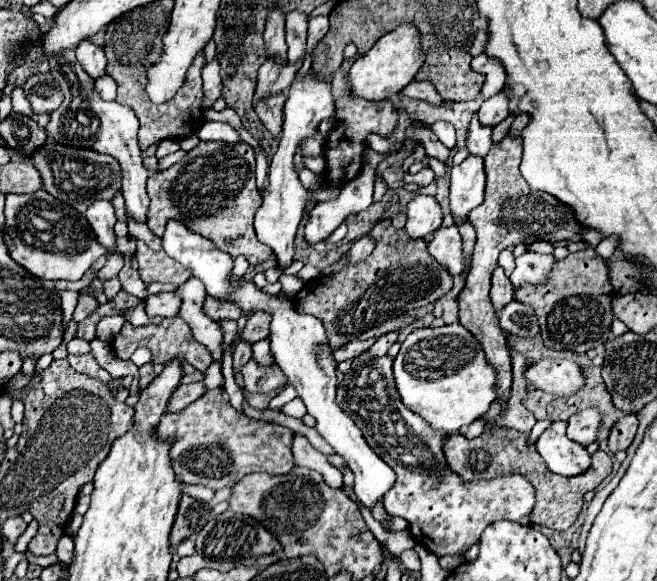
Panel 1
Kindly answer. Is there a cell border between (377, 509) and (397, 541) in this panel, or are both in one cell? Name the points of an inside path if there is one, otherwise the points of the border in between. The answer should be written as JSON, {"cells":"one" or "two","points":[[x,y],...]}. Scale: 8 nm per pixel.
{"cells":"two","points":[[371,509],[372,516],[374,516],[374,520],[380,522],[380,524],[382,524],[382,528],[384,528],[386,532],[391,532]]}

